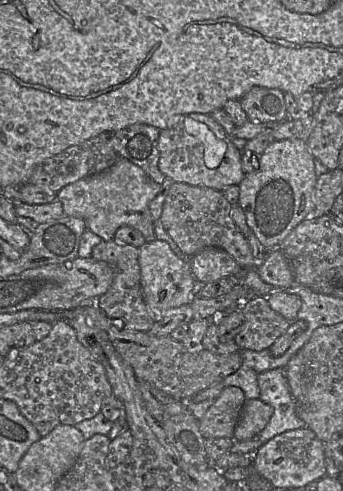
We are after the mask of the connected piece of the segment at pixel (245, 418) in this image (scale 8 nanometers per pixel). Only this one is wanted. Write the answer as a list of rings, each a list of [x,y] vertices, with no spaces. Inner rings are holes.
[[[259,398],[246,399],[234,430],[234,440],[243,441],[258,436],[268,424],[273,411],[273,407]]]

